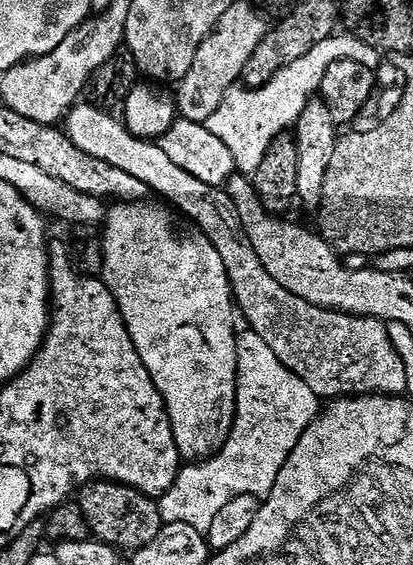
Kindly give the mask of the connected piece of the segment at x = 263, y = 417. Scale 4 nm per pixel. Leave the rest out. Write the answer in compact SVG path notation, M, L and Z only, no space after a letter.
M253 331L239 332L238 342L238 386L236 387L236 412L234 412L234 429L227 437L225 445L209 459L197 463L186 463L178 470L178 478L167 493L161 494L158 510L162 513L163 522L167 525L184 523L188 527L196 527L196 531L206 534L212 531L212 519L216 519L220 507L240 495L253 495L265 499L272 491L284 463L292 455L296 443L304 435L306 428L311 425L320 412L320 399L280 359L272 352L272 347L260 339Z

